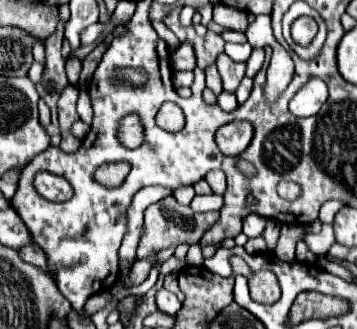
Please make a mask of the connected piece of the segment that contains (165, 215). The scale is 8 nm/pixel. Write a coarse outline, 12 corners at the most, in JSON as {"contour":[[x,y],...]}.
{"contour":[[167,196],[145,210],[137,258],[195,244],[217,222]]}

